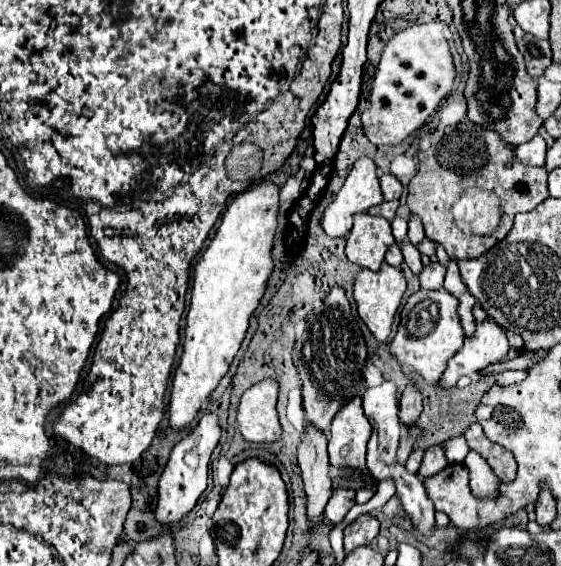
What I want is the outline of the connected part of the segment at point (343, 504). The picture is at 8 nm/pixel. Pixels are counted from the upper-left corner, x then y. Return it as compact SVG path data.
M338 487L338 489L334 489L334 493L332 493L332 497L330 497L328 505L326 505L326 511L324 511L324 515L328 517L330 523L338 525L346 517L346 513L356 503L354 501L354 493L356 491L350 489L350 487Z

